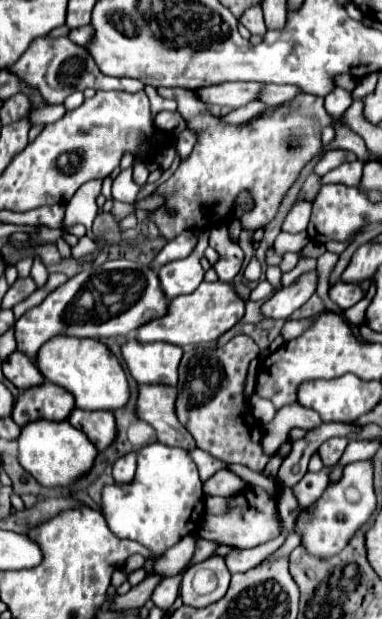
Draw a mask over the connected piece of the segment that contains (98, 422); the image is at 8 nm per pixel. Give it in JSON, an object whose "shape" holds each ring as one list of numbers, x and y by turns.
{"shape":[[73,409,67,421,83,431,99,451,107,449,117,437,113,413,83,413,83,409]]}

